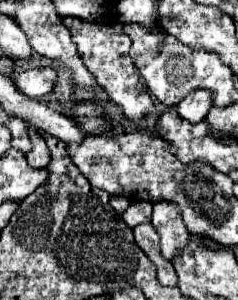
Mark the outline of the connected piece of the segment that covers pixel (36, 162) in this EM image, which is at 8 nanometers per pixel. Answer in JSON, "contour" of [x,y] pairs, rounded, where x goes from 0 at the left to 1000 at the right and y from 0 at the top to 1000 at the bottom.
{"contour":[[[126,427],[126,467],[143,493],[109,520],[126,560],[193,560],[210,547],[210,500],[193,493],[193,473],[168,447],[151,447],[151,427]]]}

